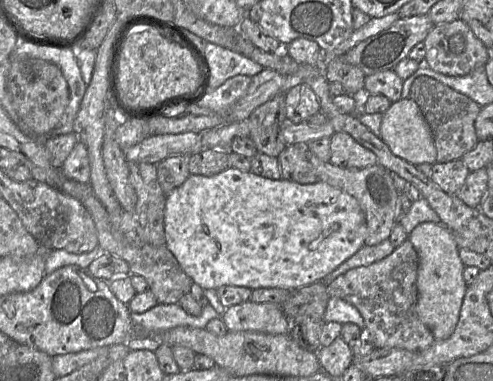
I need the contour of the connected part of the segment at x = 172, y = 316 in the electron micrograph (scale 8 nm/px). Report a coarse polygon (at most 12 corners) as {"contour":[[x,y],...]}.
{"contour":[[206,297],[192,316],[178,304],[157,304],[132,315],[135,329],[150,334],[178,326],[205,328],[216,314]]}

